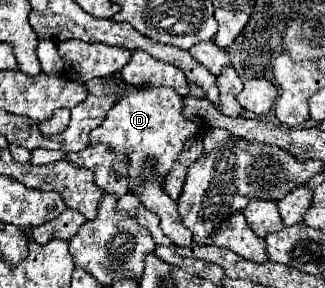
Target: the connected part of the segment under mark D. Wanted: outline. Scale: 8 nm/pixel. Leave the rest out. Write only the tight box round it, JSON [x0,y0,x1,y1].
[89,87,199,247]

